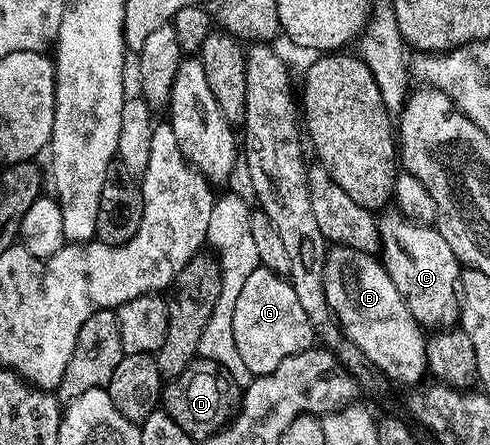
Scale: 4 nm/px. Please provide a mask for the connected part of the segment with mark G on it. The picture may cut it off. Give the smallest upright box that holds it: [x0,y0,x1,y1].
[234,267,317,375]

